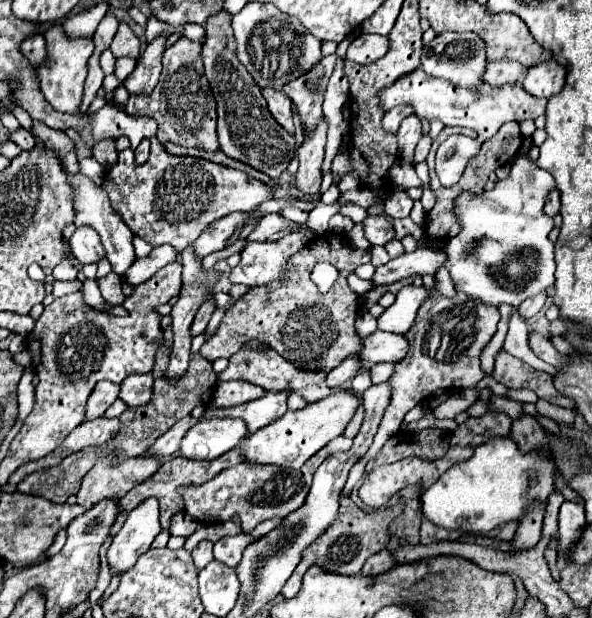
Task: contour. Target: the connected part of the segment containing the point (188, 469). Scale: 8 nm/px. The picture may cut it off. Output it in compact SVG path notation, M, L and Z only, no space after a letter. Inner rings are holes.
M238 447L232 449L232 451L228 451L228 453L224 453L224 455L220 455L218 459L212 459L212 461L194 461L194 459L184 459L184 457L166 461L166 463L156 471L156 475L152 475L152 479L146 479L144 483L136 485L132 491L128 491L128 493L124 495L124 499L118 501L120 513L122 513L122 511L132 511L132 509L136 509L136 507L138 507L144 499L148 499L148 497L156 497L158 503L160 503L160 523L162 523L162 529L164 529L164 531L170 531L170 521L172 521L172 517L174 517L176 513L184 511L184 509L178 505L178 503L180 503L180 497L182 497L182 489L184 489L184 487L190 487L190 485L202 485L202 483L214 479L222 469L232 467L232 465L236 465L236 463L240 463L240 461L242 461L242 457L240 457L240 449L238 449Z

